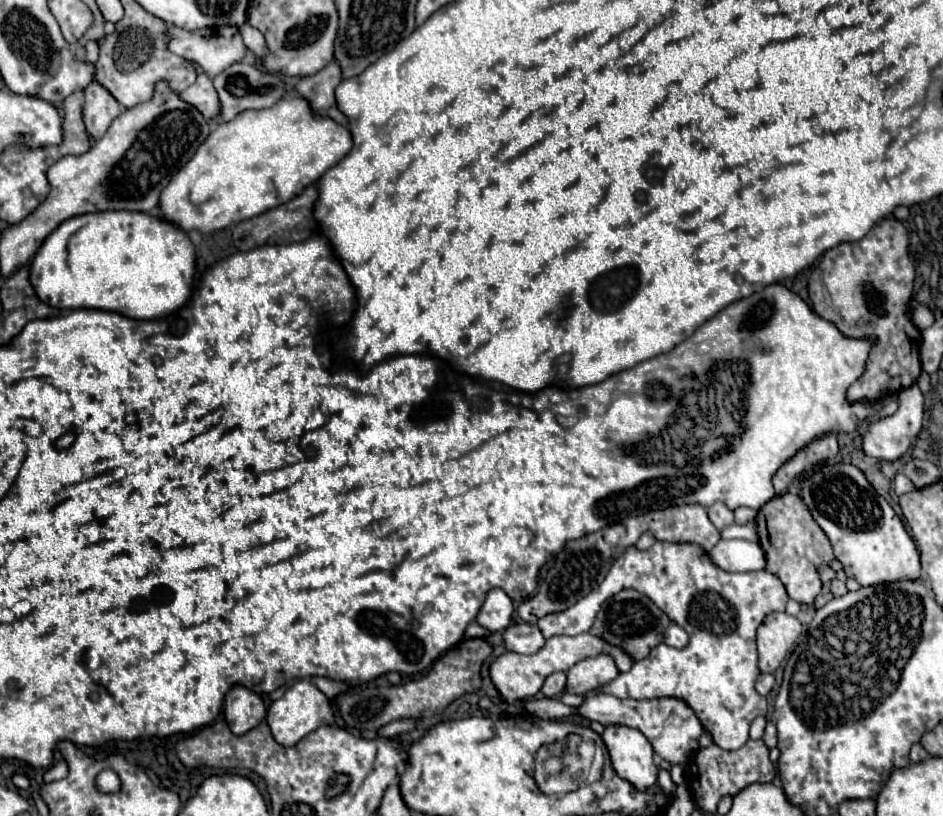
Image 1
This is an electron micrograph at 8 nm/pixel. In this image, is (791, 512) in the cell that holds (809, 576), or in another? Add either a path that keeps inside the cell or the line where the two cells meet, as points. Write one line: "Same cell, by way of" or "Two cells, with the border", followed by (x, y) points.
Same cell, by way of (808, 576), (791, 555)

